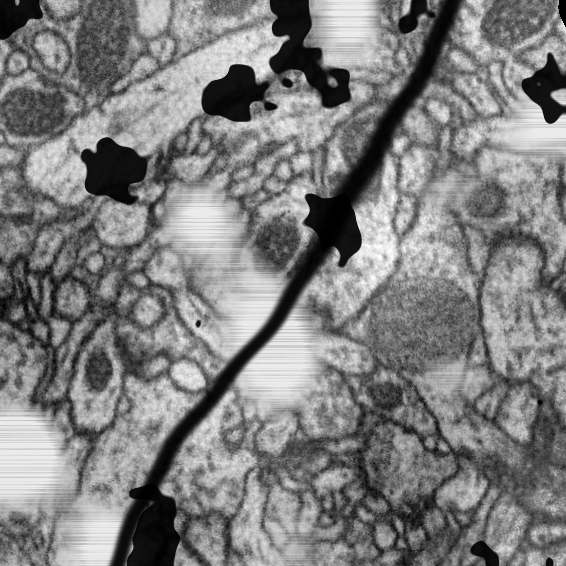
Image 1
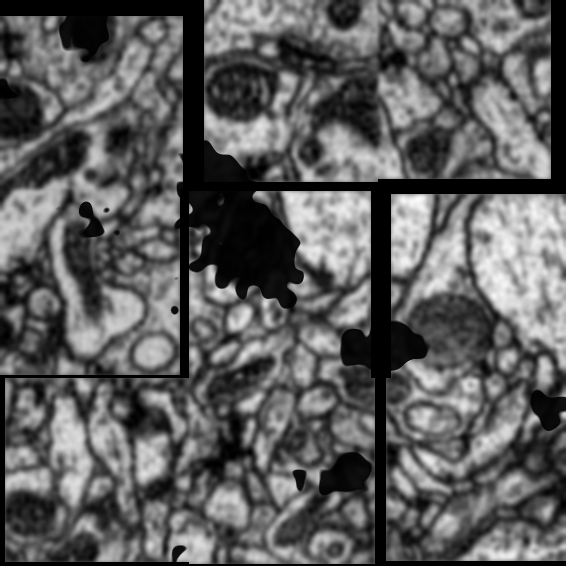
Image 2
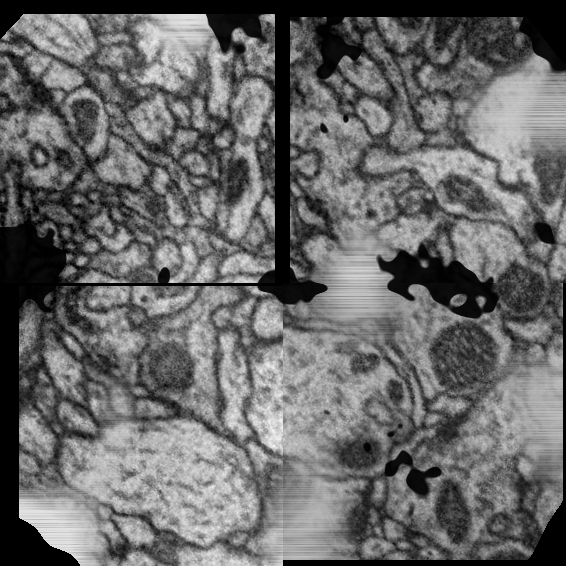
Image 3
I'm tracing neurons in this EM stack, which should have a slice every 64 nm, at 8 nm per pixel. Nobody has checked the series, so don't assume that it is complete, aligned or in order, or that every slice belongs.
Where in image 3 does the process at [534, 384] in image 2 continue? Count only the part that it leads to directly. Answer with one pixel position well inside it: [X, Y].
[74, 418]

